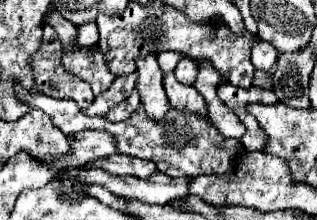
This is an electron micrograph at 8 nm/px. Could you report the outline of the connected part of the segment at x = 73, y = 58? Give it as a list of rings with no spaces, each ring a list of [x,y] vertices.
[[[74,42],[72,52],[62,56],[62,64],[64,64],[64,68],[68,68],[68,72],[72,72],[78,78],[82,78],[84,82],[88,82],[92,86],[94,96],[106,92],[110,88],[112,80],[116,80],[116,76],[104,64],[104,54],[100,54],[98,46],[84,48],[78,42]]]

